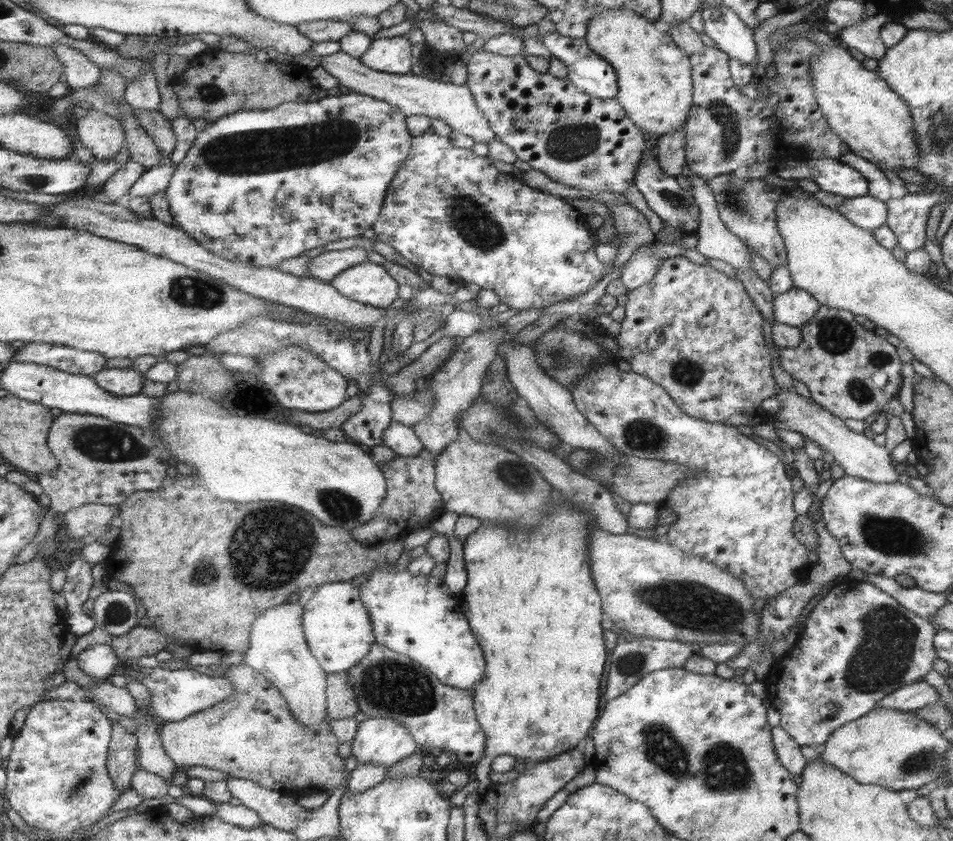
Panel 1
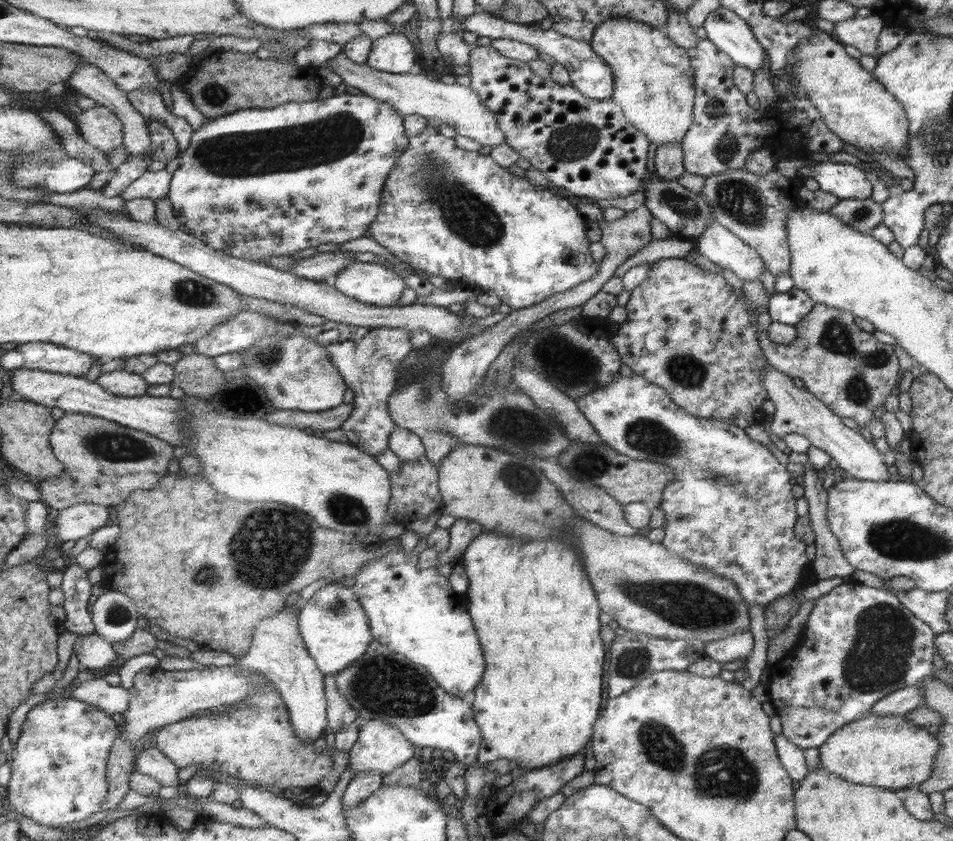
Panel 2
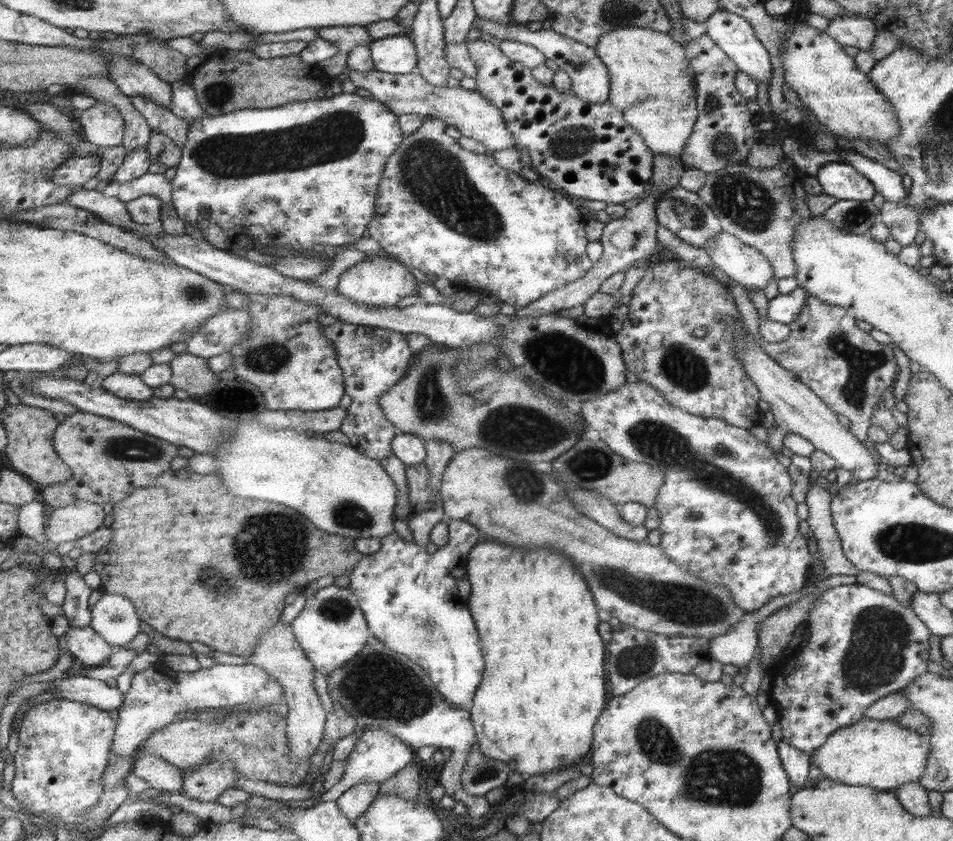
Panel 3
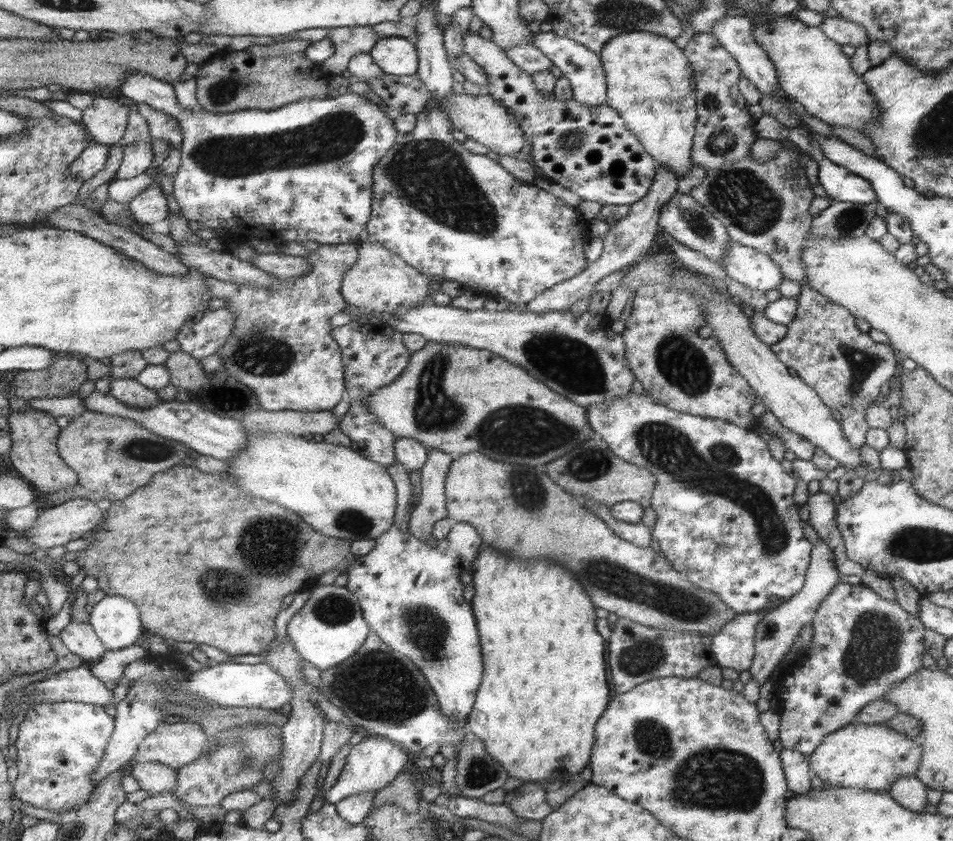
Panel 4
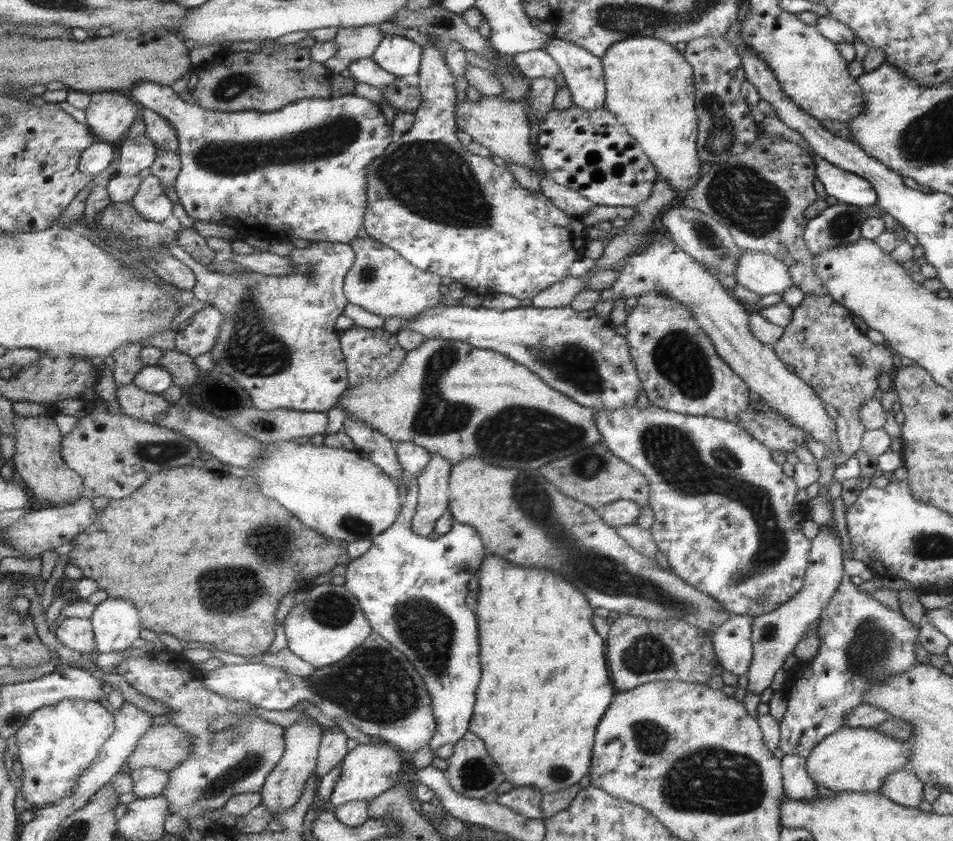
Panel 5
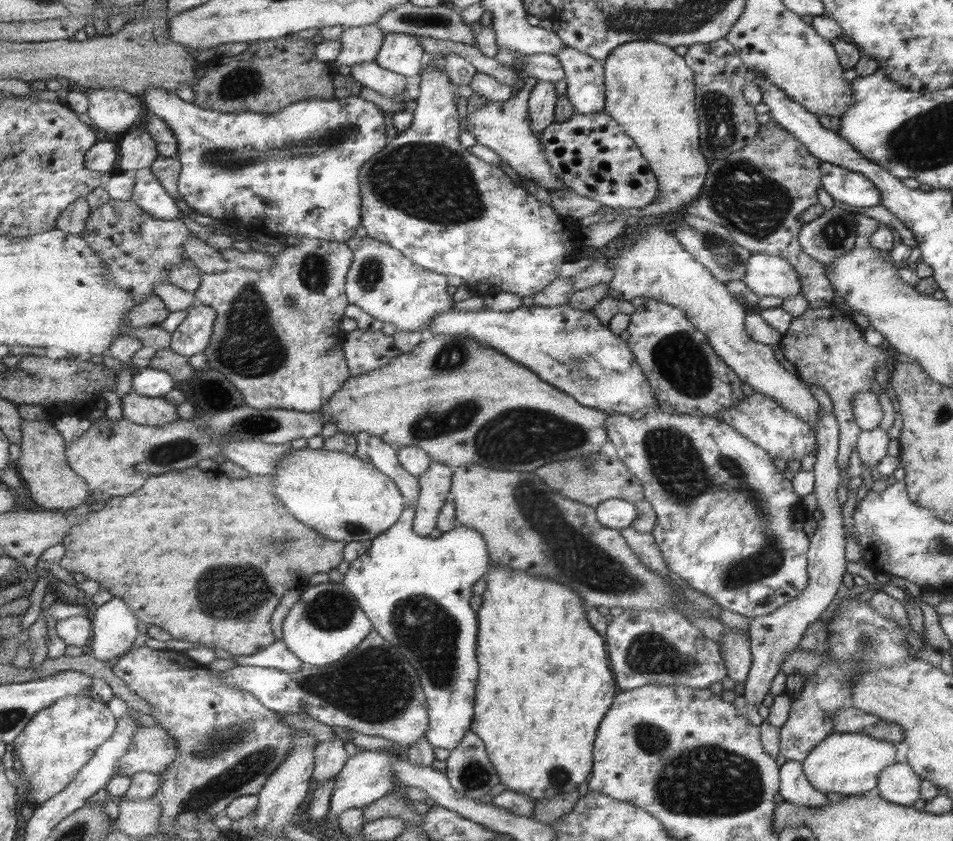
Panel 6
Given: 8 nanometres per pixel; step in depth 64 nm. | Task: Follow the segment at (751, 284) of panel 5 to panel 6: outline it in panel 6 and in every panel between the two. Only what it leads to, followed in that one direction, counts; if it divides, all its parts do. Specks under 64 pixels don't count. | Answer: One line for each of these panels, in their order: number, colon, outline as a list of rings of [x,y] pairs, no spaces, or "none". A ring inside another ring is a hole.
6: [[[751,254],[745,262],[745,278],[741,284],[757,294],[759,298],[789,298],[795,294],[803,294],[791,264],[779,256],[767,254]]]

